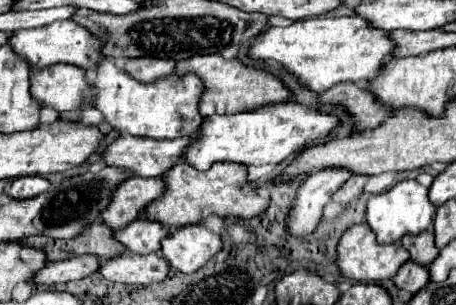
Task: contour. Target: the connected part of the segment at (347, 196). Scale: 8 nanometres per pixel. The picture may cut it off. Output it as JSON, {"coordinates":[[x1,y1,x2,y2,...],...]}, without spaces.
{"coordinates":[[356,174,356,176,352,176,332,198,334,198,336,202,340,202,340,204,348,204,348,202,356,200,358,194,362,194,364,184,368,182,368,178,370,178,370,176,366,176,366,174]]}

